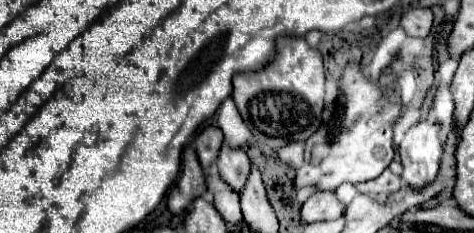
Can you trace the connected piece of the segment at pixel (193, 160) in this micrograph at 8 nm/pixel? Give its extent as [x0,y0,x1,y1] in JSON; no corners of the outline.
[166,145,206,215]

